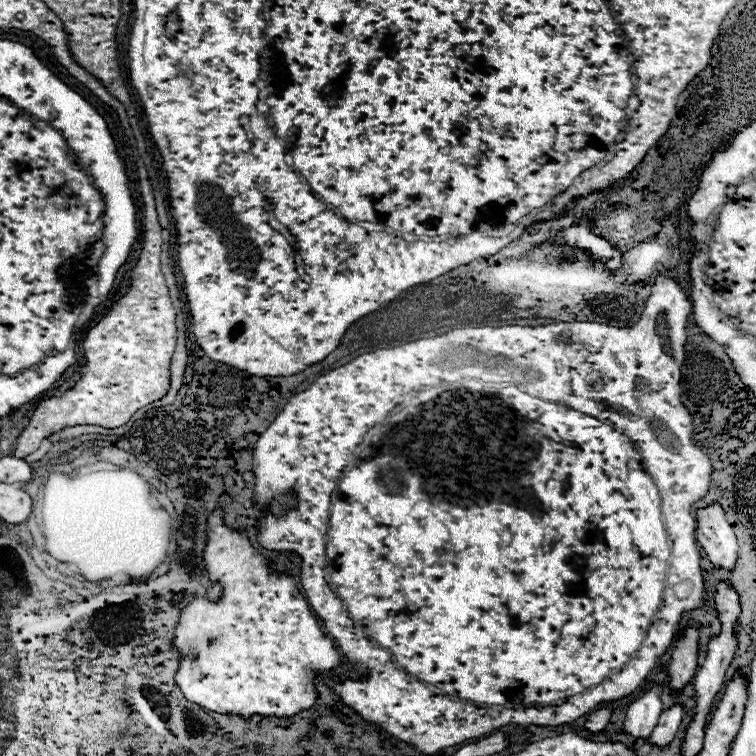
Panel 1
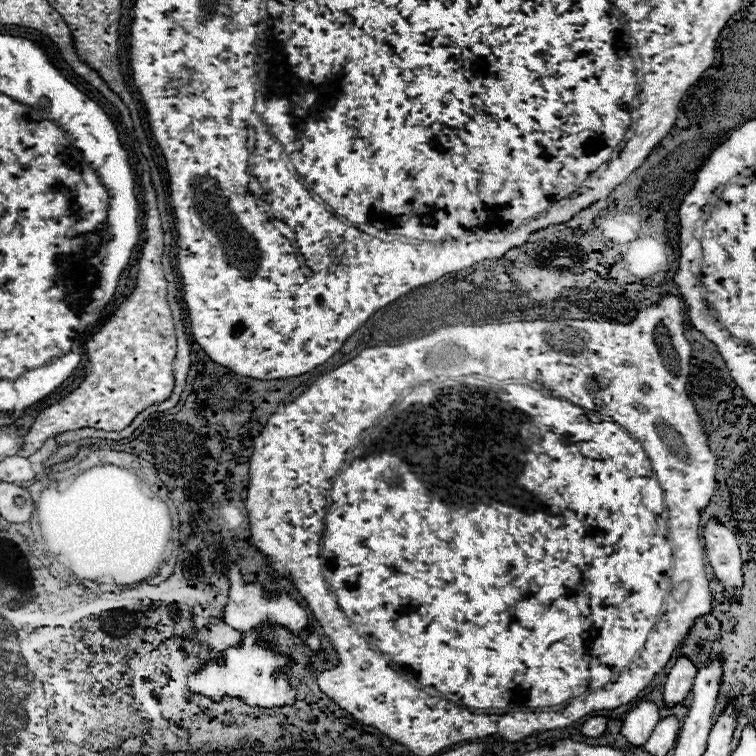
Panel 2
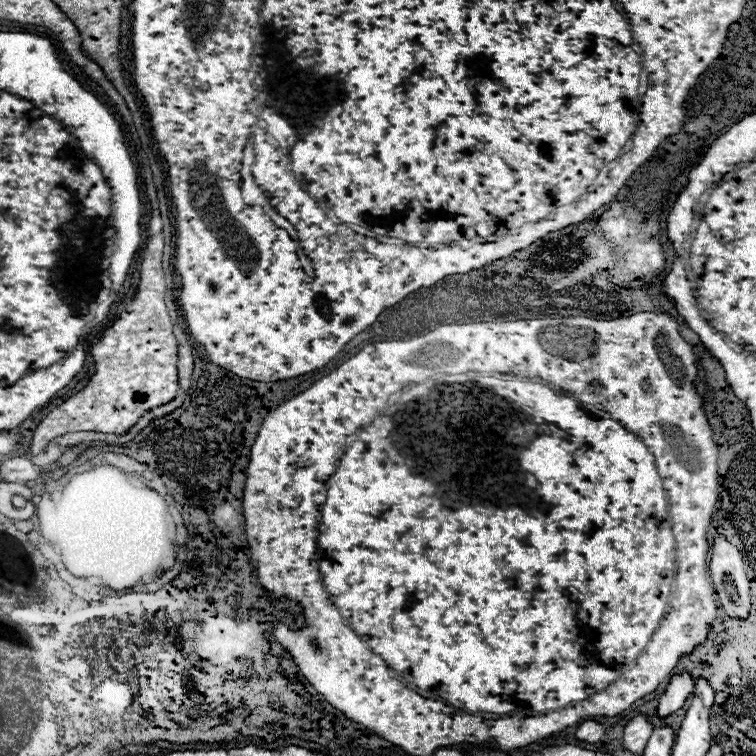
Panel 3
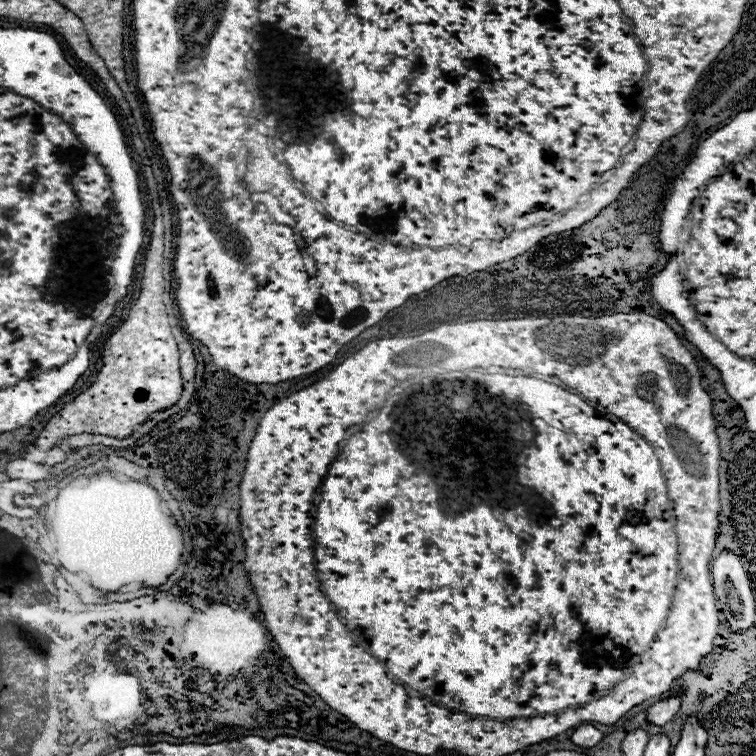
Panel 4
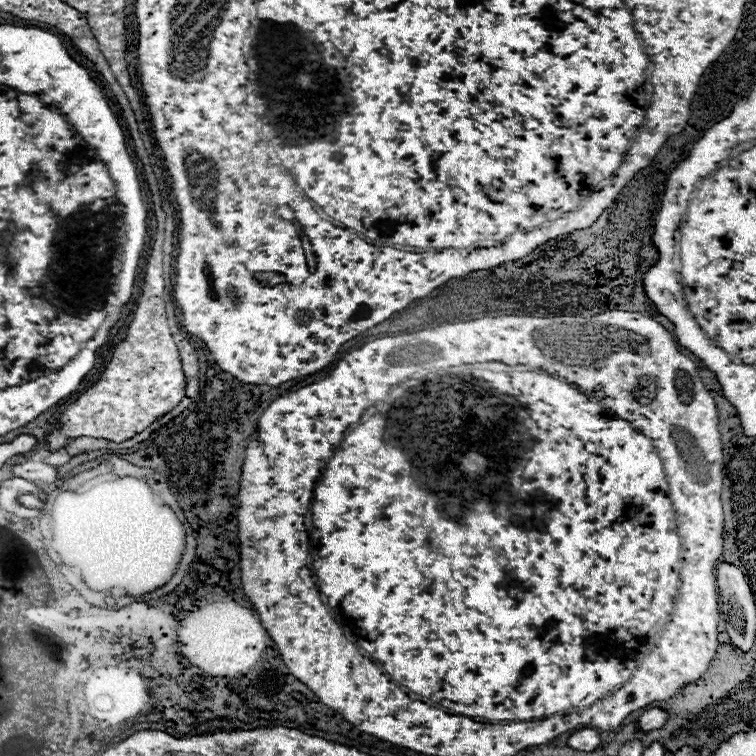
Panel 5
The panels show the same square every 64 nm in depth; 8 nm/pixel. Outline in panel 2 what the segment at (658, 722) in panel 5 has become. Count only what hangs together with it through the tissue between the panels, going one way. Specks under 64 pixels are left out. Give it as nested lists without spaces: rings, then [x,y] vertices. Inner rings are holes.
[[[678,654],[674,666],[670,668],[666,676],[666,684],[664,684],[664,700],[668,706],[680,704],[686,698],[686,694],[692,688],[694,676],[696,676],[694,662],[688,656]]]

